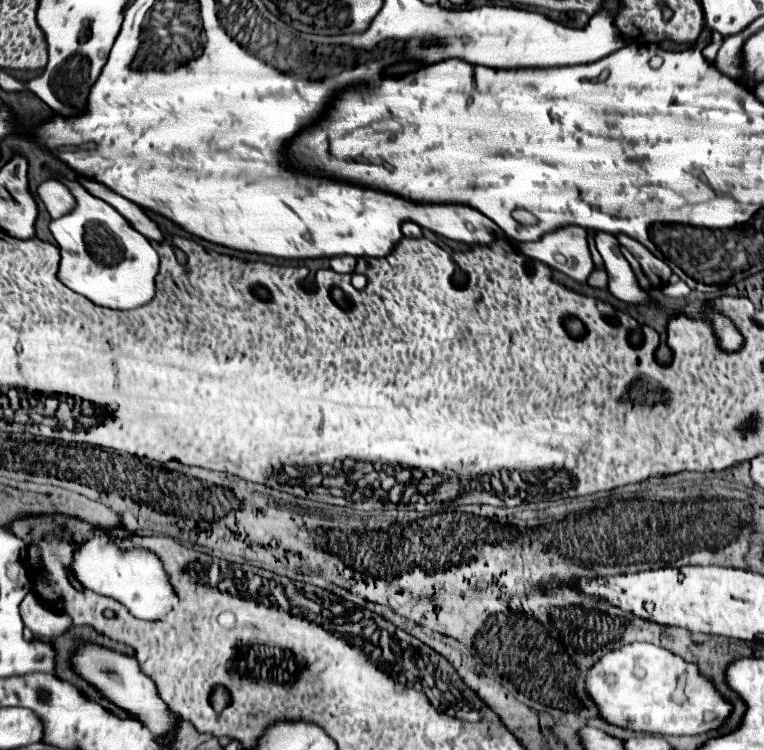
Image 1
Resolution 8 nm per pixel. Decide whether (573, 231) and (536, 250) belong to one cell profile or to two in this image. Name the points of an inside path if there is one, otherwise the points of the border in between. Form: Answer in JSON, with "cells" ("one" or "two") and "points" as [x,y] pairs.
{"cells":"one","points":[[554,240]]}

